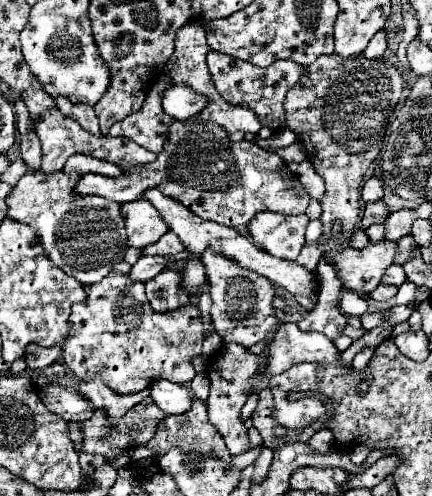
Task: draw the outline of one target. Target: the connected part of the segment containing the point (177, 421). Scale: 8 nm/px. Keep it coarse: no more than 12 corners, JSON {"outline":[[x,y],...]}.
{"outline":[[202,400],[168,416],[148,448],[158,456],[174,446],[188,454],[214,452],[230,462],[220,432]]}

